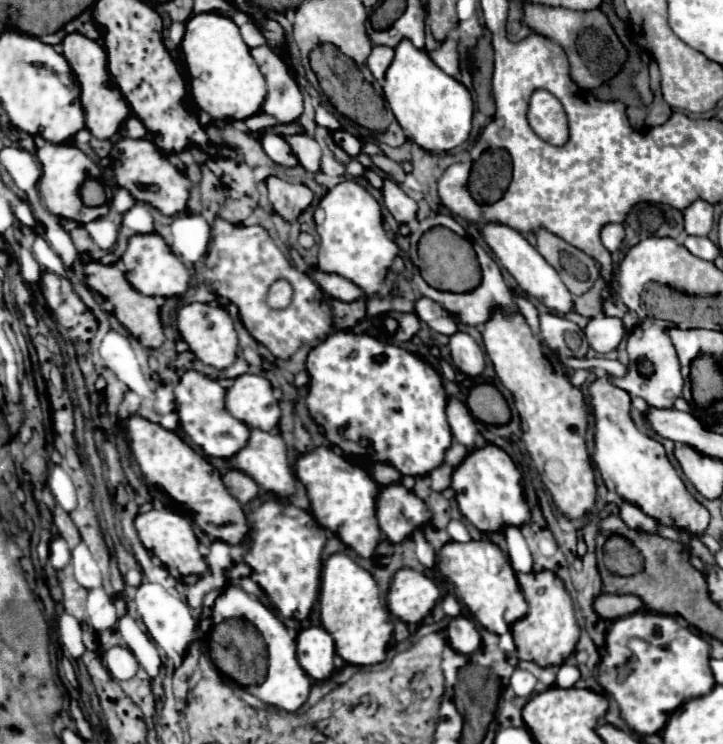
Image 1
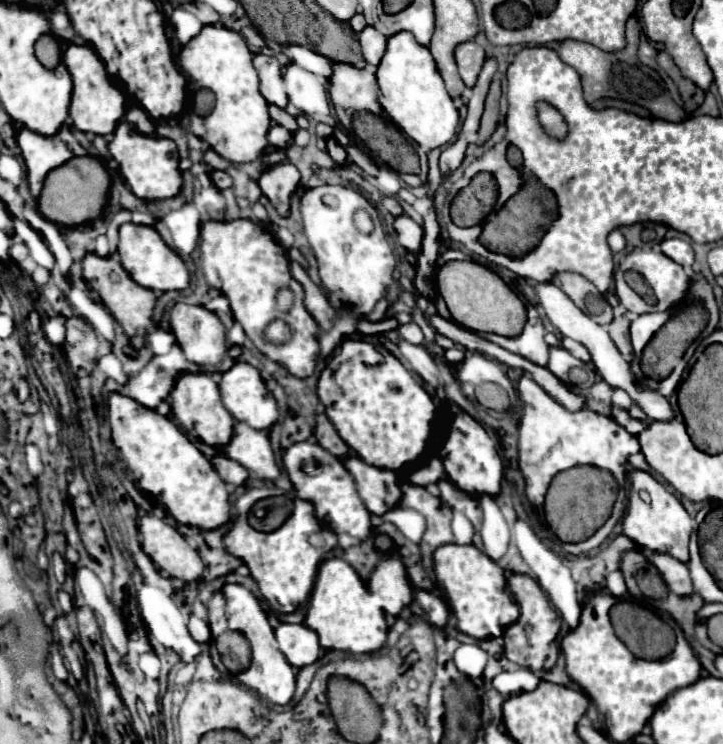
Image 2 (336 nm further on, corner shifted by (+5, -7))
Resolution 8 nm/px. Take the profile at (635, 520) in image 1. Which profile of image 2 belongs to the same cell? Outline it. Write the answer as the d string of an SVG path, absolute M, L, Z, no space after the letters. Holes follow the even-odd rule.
M653 552L651 554L651 562L661 572L667 588L673 594L679 594L679 596L693 594L693 586L691 586L691 578L689 578L689 568L687 568L685 562L679 562L677 558L673 558L669 554L663 554L663 552Z

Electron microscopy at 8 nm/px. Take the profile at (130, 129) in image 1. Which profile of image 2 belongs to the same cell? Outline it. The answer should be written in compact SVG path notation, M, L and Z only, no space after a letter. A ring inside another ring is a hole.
M137 106L129 108L127 114L125 114L125 120L133 128L137 128L141 134L147 134L147 136L153 136L155 134L155 122L149 120L149 116L145 116L145 110L143 108L137 108Z

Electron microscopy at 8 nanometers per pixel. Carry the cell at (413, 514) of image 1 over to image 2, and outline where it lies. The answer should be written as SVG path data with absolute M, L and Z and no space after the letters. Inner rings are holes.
M349 456L349 460L343 460L343 464L353 476L357 484L357 492L361 500L367 502L367 510L371 514L381 518L399 504L401 490L399 490L395 472L369 466L355 456Z

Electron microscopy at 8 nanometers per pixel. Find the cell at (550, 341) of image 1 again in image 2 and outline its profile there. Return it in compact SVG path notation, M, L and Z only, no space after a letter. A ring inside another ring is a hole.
M551 346L549 348L549 364L547 364L547 368L561 380L561 382L569 382L569 378L567 378L567 372L569 372L569 368L573 368L573 366L581 366L583 362L581 360L577 360L571 352L567 352L565 348L561 348L561 346Z

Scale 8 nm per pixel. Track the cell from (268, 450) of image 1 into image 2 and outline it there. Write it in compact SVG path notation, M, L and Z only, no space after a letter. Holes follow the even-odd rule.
M237 422L231 442L225 446L225 454L245 466L251 478L259 480L277 480L281 470L275 462L275 454L269 444L265 430L249 428L247 424Z

